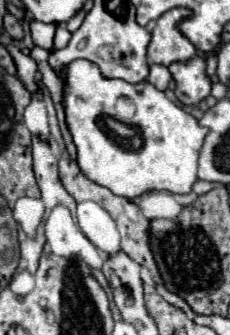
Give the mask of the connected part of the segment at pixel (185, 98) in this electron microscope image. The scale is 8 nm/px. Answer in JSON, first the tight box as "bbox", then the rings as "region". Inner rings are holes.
{"bbox":[170,56,210,104],"region":[[[196,56],[190,62],[174,62],[170,66],[170,74],[176,80],[174,94],[182,104],[198,104],[210,94],[204,58]]]}

